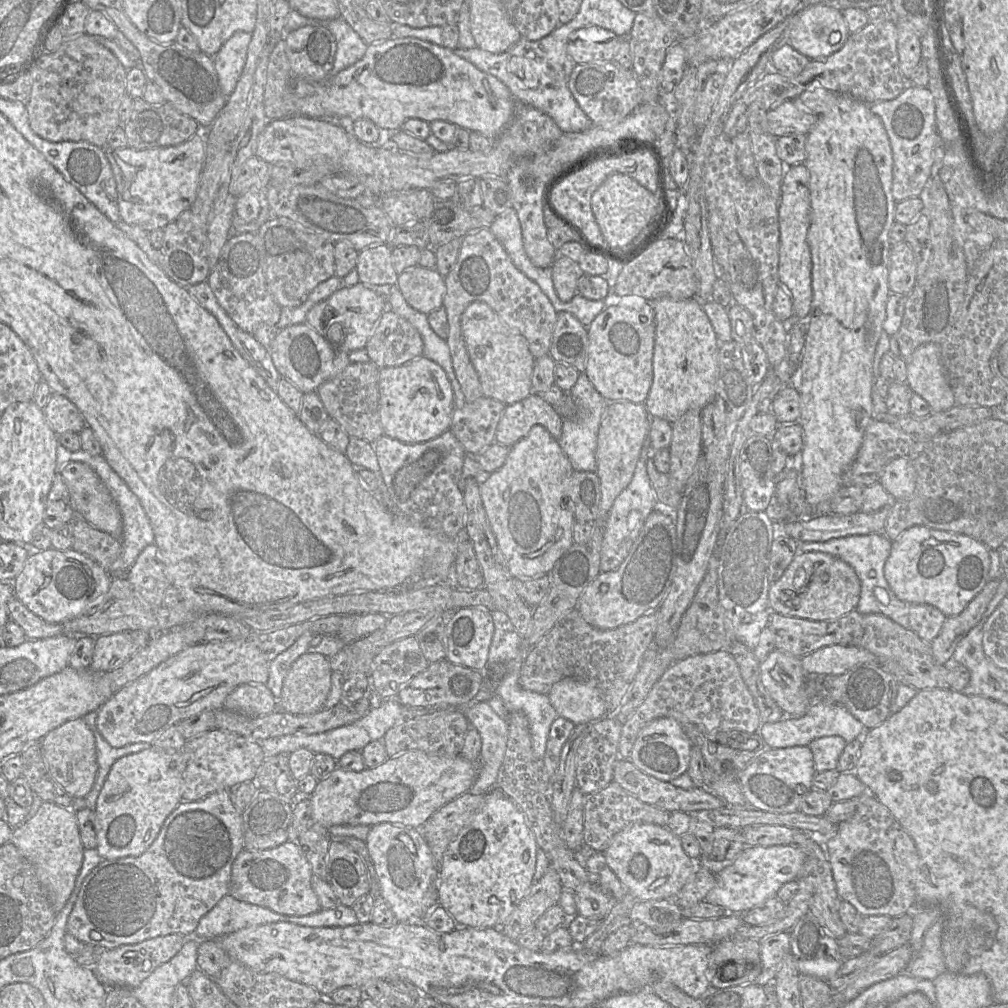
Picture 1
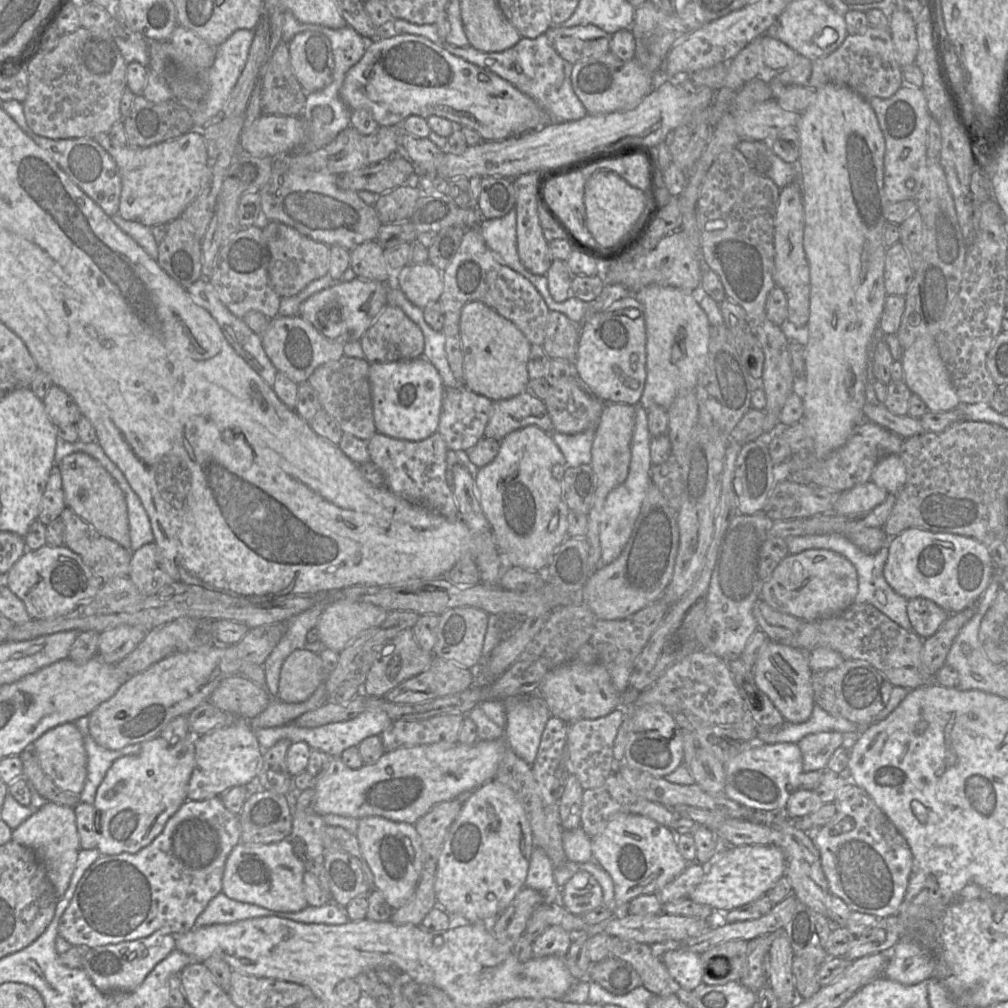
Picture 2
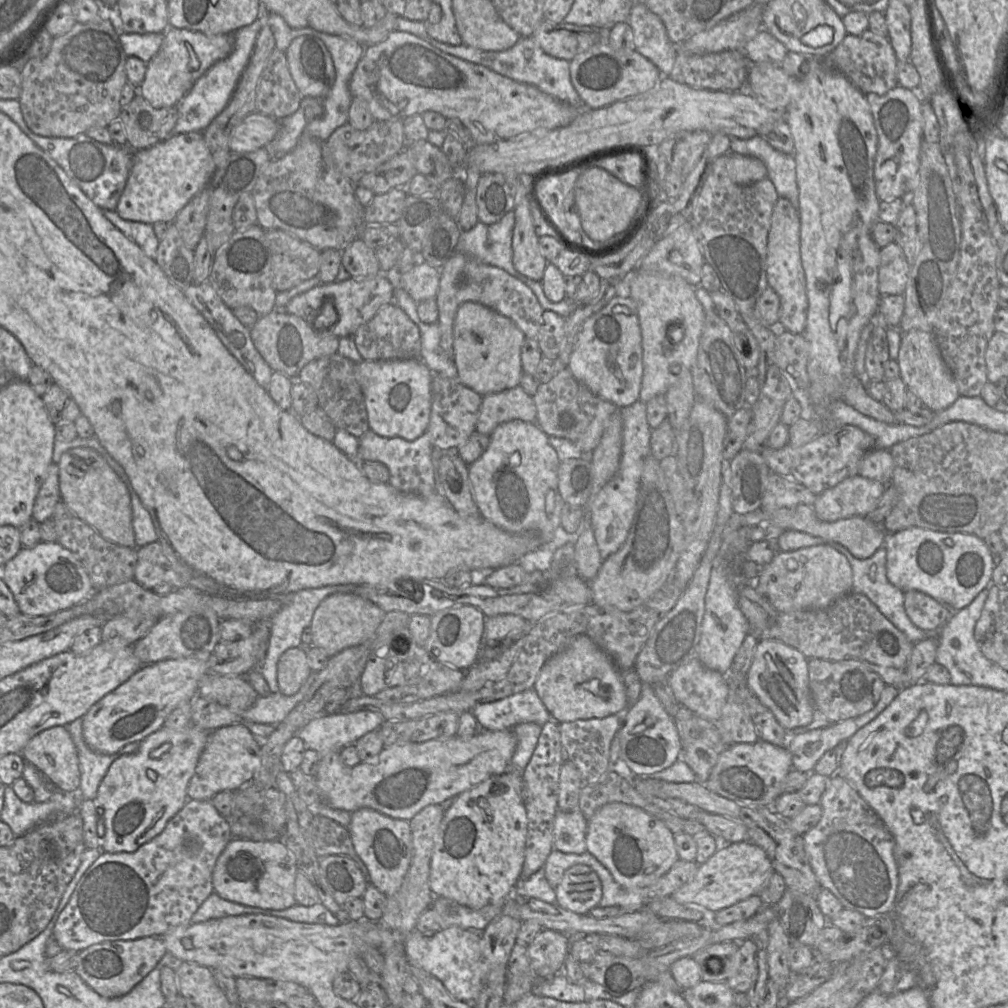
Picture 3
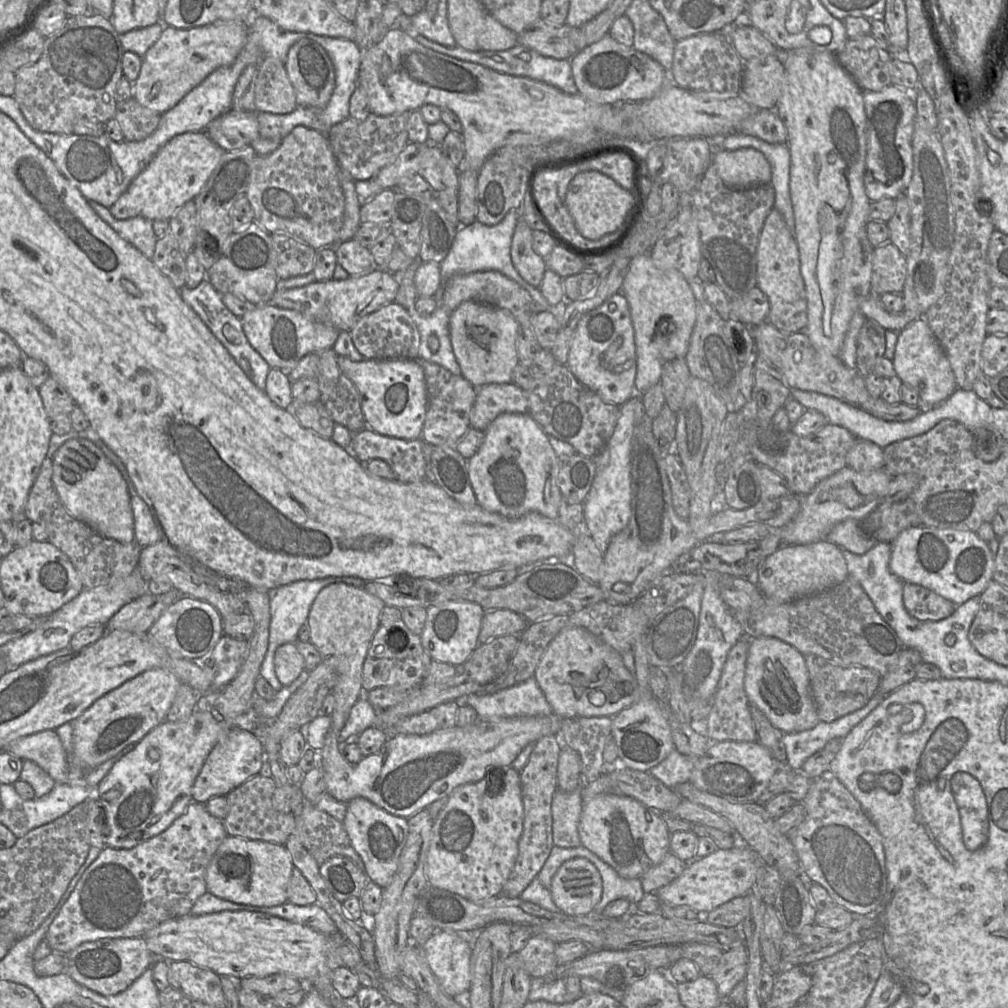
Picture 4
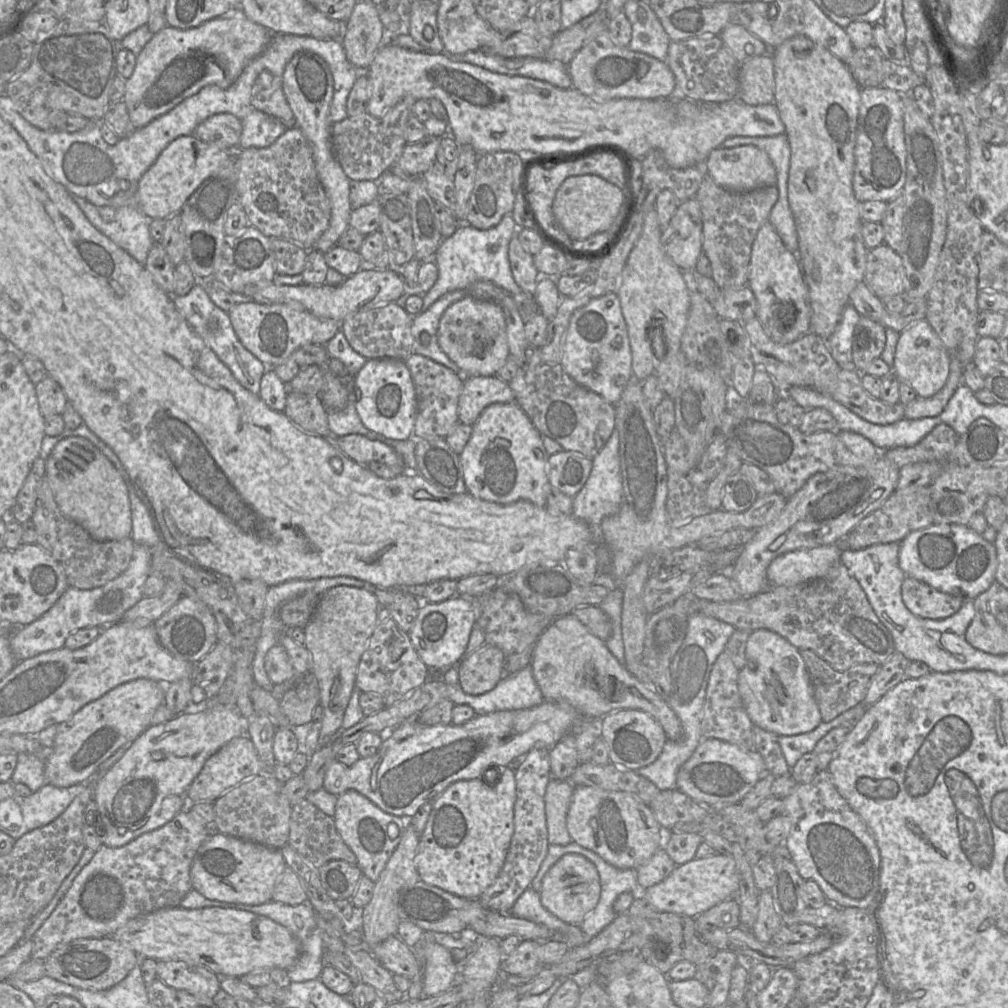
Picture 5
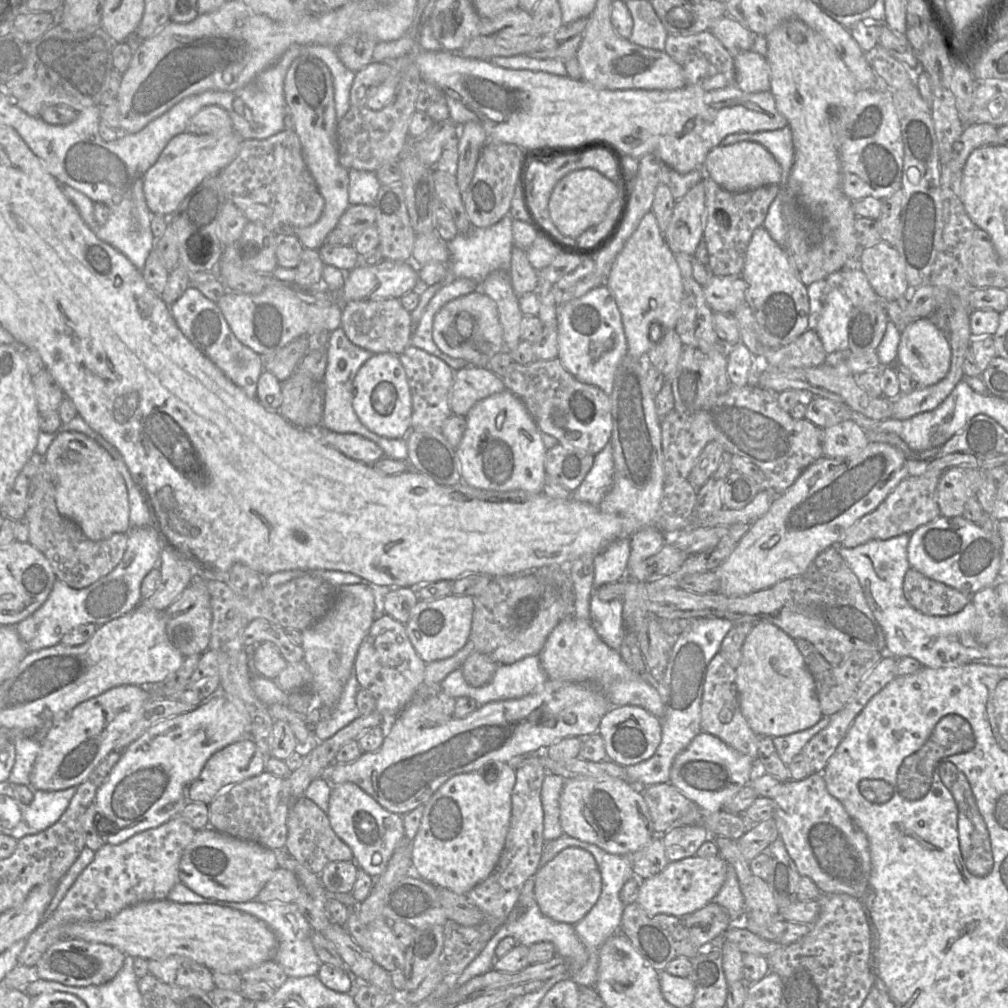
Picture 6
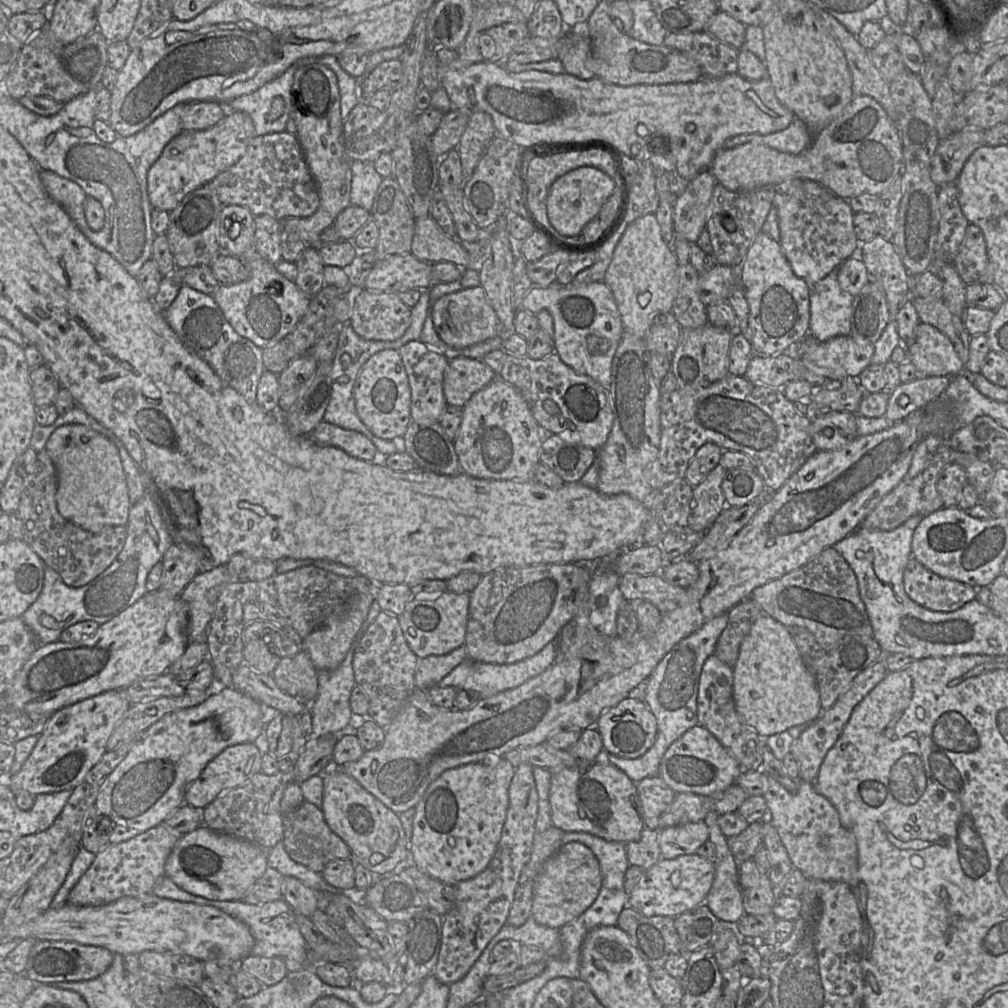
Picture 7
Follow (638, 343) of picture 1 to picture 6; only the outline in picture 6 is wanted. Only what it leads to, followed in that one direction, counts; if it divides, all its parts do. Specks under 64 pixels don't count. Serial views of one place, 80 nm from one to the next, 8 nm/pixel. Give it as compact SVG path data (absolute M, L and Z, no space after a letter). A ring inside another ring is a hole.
M598 286L584 296L557 305L556 315L558 357L564 368L580 382L600 388L610 395L616 370L628 353L627 340L624 333L621 314L617 307L613 292L606 286Z

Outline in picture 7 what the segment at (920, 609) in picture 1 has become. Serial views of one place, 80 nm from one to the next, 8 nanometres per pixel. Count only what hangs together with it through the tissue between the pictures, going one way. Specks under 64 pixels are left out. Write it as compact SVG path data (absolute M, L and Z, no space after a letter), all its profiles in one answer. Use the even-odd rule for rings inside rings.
M911 556L903 574L904 590L918 605L936 612L953 612L976 598L978 588L933 573Z

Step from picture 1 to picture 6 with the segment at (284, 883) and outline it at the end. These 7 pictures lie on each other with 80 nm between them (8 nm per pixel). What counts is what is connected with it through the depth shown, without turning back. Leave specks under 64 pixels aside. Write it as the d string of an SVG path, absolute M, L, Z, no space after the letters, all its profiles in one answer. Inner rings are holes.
M206 827L196 831L185 849L179 864L179 879L202 897L227 902L250 902L278 867L276 851Z

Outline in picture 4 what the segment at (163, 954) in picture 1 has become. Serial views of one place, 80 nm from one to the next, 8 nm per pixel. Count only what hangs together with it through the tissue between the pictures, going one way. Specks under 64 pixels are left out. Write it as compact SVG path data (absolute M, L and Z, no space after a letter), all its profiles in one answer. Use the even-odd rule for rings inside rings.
M144 937L104 938L85 942L64 955L64 972L79 984L104 996L126 990L154 963L154 955Z

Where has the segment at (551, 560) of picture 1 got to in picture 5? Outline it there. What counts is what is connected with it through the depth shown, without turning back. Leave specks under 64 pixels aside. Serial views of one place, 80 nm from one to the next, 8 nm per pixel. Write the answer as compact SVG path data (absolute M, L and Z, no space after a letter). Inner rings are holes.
M492 403L472 425L471 437L459 454L467 492L498 504L528 500L546 507L551 484L542 435L516 403Z

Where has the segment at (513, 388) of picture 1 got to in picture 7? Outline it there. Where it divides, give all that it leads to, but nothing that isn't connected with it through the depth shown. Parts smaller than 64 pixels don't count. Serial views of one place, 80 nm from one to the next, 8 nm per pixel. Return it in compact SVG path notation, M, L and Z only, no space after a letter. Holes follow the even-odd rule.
M480 285L440 297L433 304L431 312L435 331L441 340L452 348L472 346L499 335L501 331L497 315Z

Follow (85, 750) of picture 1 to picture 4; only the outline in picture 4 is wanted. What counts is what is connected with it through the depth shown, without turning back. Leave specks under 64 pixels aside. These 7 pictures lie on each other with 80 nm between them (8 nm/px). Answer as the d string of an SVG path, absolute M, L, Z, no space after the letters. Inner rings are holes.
M44 730L17 738L5 750L22 760L31 760L45 770L56 783L71 783L66 751L55 730Z

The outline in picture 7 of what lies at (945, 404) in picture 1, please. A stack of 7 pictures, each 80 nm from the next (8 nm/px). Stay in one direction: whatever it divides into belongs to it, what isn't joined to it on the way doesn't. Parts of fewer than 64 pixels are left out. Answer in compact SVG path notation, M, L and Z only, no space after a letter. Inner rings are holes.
M930 324L917 325L915 342L906 349L907 359L914 364L919 376L953 377L964 370L950 339Z

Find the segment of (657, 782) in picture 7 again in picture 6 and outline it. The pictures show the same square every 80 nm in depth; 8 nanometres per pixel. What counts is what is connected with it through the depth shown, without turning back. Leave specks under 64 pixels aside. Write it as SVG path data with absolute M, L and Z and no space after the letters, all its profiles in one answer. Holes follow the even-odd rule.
M671 783L645 786L641 793L649 808L655 832L667 832L678 826L678 819L697 806Z

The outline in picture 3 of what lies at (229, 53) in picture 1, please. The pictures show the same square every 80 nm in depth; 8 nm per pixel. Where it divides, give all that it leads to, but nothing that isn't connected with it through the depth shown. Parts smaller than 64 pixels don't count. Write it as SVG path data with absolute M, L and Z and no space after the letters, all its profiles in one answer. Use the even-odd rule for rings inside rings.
M256 19L250 25L244 26L232 34L233 50L230 55L216 62L177 103L178 119L173 128L172 135L189 132L202 133L228 105L241 75L250 60L261 28L260 20Z

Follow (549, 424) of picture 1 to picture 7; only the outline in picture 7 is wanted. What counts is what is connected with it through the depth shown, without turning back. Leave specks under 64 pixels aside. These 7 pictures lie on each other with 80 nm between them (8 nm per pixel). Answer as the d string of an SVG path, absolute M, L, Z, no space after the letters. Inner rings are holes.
M459 356L449 360L443 380L447 404L462 408L474 393L496 377L481 359Z

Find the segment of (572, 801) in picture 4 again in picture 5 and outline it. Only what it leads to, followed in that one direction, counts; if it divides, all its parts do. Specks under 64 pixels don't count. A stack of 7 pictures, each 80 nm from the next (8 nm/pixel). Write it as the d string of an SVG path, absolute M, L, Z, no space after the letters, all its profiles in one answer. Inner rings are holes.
M551 778L547 785L544 801L550 844L567 845L573 842L566 819L574 788L575 785L570 780L556 778Z

